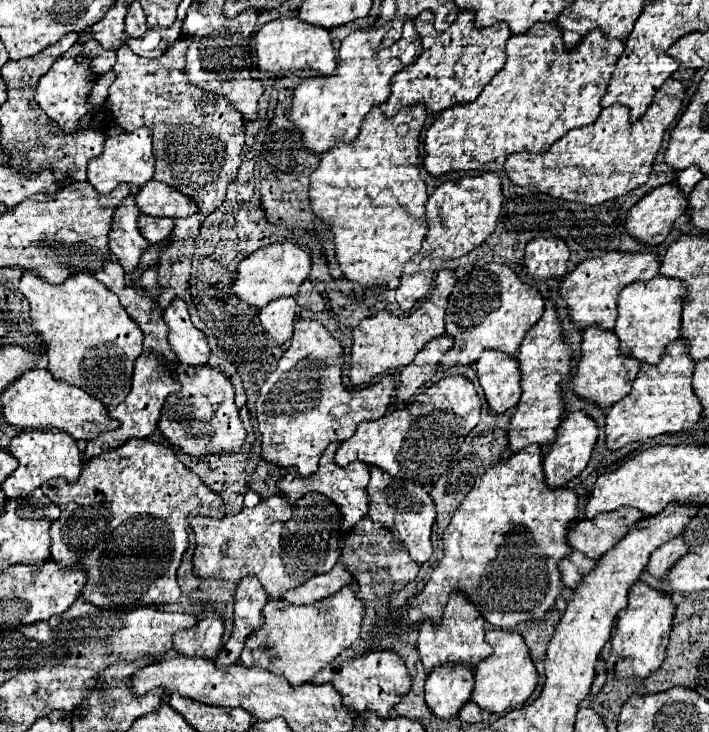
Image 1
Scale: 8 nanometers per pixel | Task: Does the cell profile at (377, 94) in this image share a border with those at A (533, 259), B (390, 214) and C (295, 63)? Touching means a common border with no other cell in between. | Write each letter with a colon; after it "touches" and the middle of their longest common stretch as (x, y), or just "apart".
A: apart
B: touches (358, 132)
C: touches (334, 70)

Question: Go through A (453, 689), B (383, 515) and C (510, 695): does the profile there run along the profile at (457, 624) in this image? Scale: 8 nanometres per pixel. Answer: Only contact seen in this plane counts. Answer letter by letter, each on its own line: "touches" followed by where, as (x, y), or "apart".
A: touches (452, 664)
B: apart
C: touches (491, 651)

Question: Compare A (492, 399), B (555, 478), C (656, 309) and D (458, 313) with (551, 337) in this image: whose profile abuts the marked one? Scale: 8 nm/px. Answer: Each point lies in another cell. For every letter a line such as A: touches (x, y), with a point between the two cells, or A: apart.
A: touches (520, 380)
B: touches (557, 427)
C: apart
D: touches (530, 329)

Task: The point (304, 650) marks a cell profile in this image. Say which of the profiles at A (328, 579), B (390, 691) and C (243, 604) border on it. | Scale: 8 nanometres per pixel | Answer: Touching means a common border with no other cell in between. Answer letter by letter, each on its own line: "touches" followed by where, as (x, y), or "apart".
A: touches (317, 601)
B: touches (324, 667)
C: touches (254, 631)

